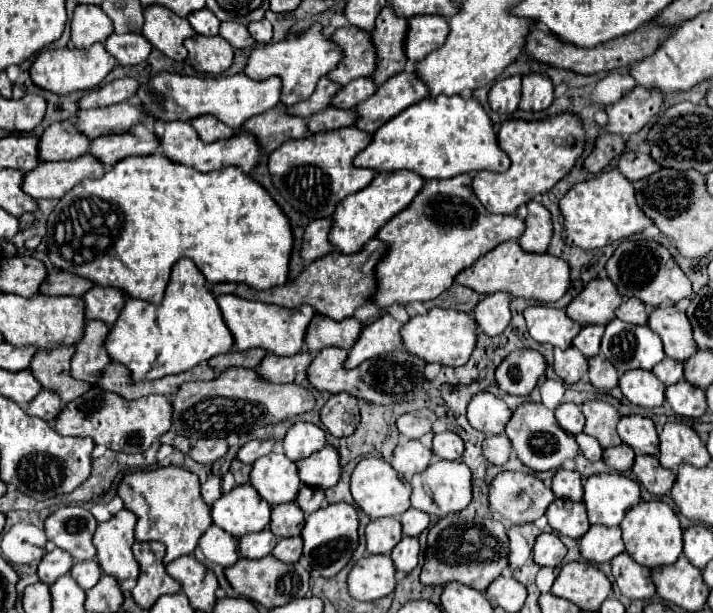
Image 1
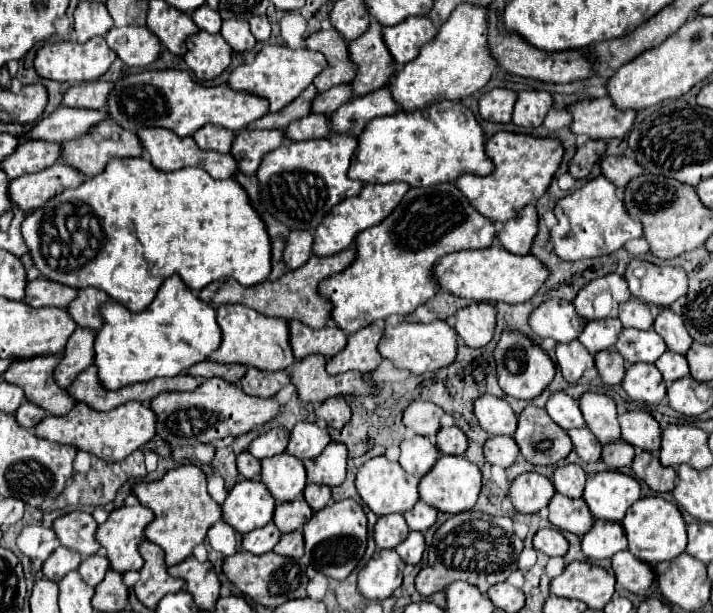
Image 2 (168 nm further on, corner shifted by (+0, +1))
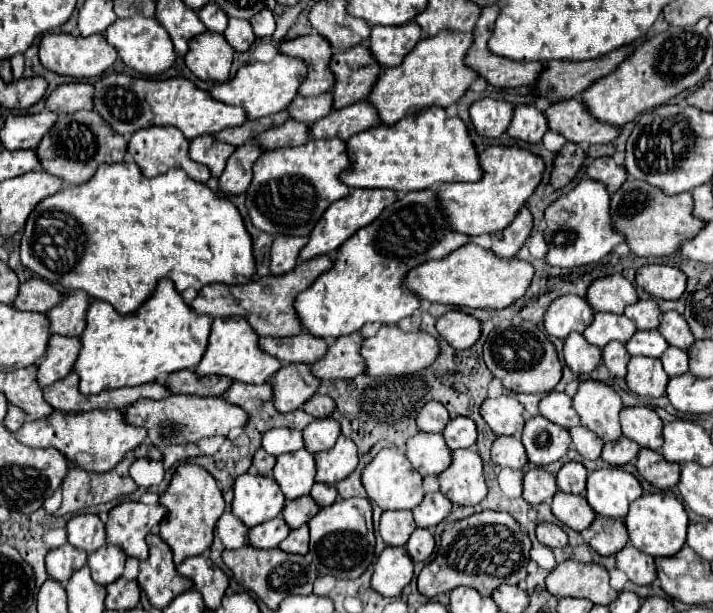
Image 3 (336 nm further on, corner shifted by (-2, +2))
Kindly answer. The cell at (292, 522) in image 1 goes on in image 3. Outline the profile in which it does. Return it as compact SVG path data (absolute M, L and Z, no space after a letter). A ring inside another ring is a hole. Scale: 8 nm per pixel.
M302 496L302 498L296 498L296 500L286 502L282 514L284 514L284 520L288 522L290 528L300 528L300 526L306 524L318 510L320 510L320 506L318 506L310 496Z

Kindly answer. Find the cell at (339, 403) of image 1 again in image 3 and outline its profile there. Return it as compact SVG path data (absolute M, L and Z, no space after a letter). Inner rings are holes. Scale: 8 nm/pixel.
M314 394L304 406L302 406L304 412L308 412L310 416L314 418L326 418L332 414L334 410L334 400L330 396L322 396L322 394Z

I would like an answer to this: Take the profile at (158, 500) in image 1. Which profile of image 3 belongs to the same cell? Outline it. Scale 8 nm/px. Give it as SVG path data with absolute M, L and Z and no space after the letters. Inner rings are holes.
M196 464L178 466L168 490L160 496L160 502L168 508L166 518L160 522L160 536L174 552L174 564L180 564L184 558L200 556L212 546L214 526L224 512L224 498L218 490L214 478Z

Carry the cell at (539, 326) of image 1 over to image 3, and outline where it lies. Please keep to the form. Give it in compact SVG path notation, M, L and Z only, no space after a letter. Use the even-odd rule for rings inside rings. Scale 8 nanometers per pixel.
M566 294L550 304L544 316L544 326L550 336L564 340L570 332L584 332L594 320L594 314L596 312L584 298Z

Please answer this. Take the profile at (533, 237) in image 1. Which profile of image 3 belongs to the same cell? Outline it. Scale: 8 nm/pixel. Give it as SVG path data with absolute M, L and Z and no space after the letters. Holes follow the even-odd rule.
M522 206L510 226L492 234L492 252L498 258L512 258L522 248L530 230L532 230L532 214L528 212L526 206Z

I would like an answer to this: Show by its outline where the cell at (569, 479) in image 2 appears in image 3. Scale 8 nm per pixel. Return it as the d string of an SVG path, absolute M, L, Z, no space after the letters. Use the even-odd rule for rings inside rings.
M568 462L558 472L558 488L570 494L584 494L586 490L586 468L580 462Z

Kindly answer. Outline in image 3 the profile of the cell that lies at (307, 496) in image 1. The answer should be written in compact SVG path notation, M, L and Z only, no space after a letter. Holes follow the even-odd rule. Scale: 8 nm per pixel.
M314 484L310 496L316 500L318 506L330 506L338 500L338 490L332 484Z

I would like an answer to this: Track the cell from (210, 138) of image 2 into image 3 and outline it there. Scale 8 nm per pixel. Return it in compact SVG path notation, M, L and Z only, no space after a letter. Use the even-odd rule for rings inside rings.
M200 136L190 142L190 158L210 170L214 178L218 178L226 166L228 156L236 148L232 144L216 142L212 136Z

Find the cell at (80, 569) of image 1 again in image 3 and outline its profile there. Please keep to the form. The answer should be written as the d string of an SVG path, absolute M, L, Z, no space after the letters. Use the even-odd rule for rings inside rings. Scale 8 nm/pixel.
M106 544L98 550L94 550L90 556L88 556L88 566L92 570L92 578L94 582L106 586L114 580L118 580L124 572L124 566L126 566L126 554L120 546L114 546L114 544Z

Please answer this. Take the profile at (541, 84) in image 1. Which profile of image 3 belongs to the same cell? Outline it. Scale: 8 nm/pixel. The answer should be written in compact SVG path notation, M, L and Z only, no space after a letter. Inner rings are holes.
M520 104L514 110L514 118L508 126L508 136L514 140L538 144L548 130L548 122L542 112L538 112L532 104Z

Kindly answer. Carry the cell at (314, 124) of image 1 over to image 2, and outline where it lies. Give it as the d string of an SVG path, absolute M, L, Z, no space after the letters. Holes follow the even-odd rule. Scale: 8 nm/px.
M310 113L286 127L286 135L292 141L318 139L318 137L326 137L330 133L332 133L332 129L330 129L328 115L320 115L320 113Z

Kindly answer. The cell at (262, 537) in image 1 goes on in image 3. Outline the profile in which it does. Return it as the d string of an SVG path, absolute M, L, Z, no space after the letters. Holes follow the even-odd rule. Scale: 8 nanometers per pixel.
M276 516L264 524L250 528L250 544L256 548L276 548L288 536L288 524L282 516Z

